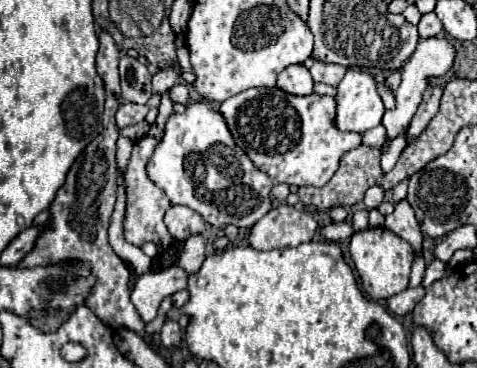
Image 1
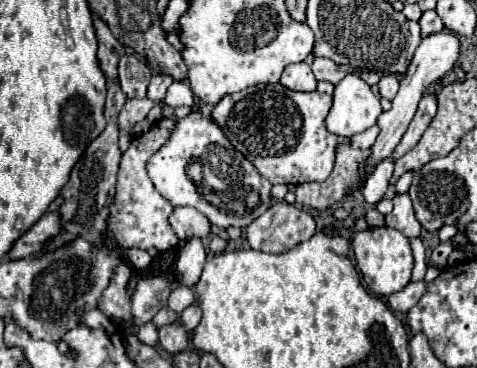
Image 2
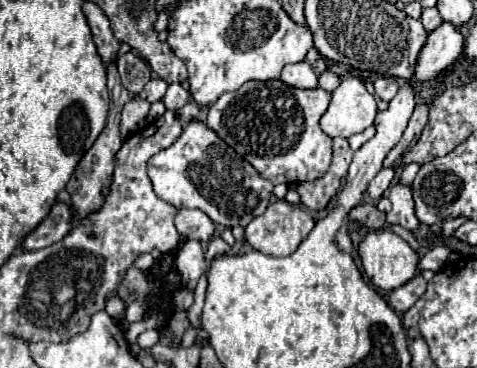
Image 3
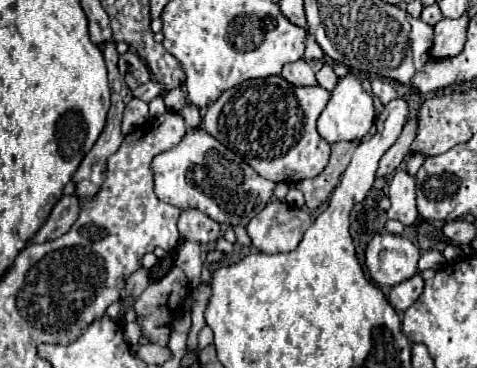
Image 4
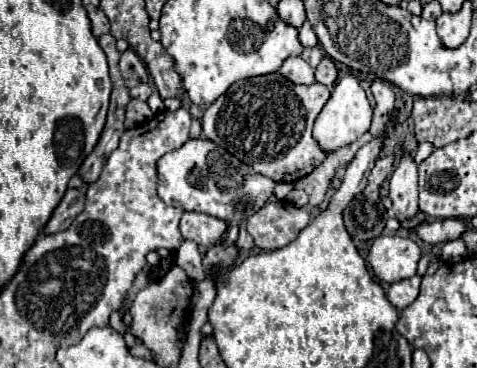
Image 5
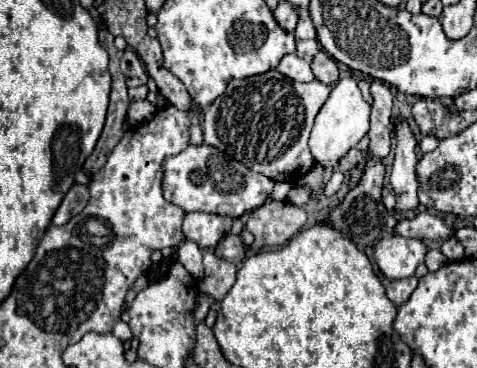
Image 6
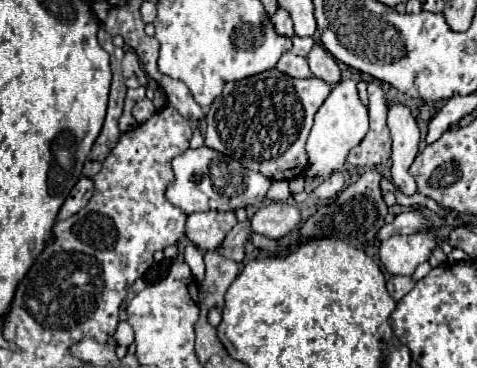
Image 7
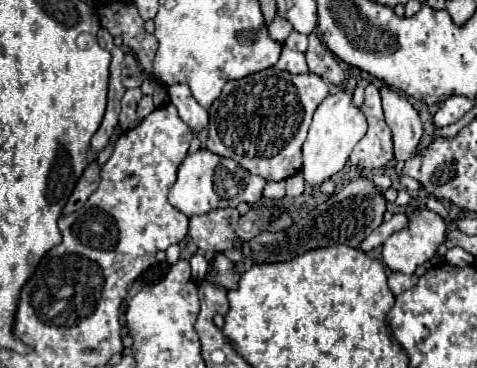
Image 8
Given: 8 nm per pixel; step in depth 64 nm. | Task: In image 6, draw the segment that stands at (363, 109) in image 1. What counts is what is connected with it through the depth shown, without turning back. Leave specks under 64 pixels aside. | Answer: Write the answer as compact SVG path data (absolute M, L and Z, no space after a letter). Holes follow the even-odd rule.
M354 78L338 80L334 84L328 100L320 108L312 134L310 134L310 140L308 140L308 146L310 146L310 152L316 160L316 164L322 168L328 168L328 170L338 166L338 162L346 156L346 152L366 136L368 126L370 126L370 104L364 102L364 98L356 86L356 80Z

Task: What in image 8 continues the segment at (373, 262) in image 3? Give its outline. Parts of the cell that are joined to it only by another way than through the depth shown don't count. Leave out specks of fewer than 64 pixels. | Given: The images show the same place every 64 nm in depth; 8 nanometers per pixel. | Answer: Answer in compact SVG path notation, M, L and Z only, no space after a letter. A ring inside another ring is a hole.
M418 206L418 208L416 208L414 212L410 212L408 216L410 216L410 218L408 218L408 224L406 224L400 232L394 232L394 234L382 244L382 260L384 260L384 264L386 264L390 270L394 270L394 272L414 274L416 266L428 262L428 260L436 254L438 246L440 246L440 244L444 242L444 238L446 238L448 224L446 224L446 220L444 220L440 214L432 212L432 210L426 208L426 206Z

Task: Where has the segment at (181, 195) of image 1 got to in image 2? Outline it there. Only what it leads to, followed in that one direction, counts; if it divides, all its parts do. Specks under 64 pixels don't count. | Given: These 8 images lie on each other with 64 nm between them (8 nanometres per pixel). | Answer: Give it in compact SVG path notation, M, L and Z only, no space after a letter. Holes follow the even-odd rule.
M200 112L176 122L170 140L148 160L148 176L154 188L176 208L192 206L206 214L218 228L246 228L272 204L272 184L228 142L224 132Z

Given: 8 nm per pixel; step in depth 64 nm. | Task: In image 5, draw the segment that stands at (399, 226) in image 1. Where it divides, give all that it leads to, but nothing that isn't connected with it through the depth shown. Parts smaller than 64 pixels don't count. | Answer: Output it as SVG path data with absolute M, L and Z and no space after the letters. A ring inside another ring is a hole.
M408 152L400 156L390 176L390 198L394 218L406 220L418 212L418 166Z

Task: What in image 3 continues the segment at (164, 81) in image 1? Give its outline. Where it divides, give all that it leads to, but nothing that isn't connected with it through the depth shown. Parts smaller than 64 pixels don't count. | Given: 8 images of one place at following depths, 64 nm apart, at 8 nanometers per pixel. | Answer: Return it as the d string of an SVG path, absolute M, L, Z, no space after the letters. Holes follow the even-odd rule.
M160 78L150 80L150 84L146 84L144 90L140 92L140 98L148 100L148 102L156 102L156 100L160 100L164 96L166 88L168 88L168 84L164 80L160 80Z

